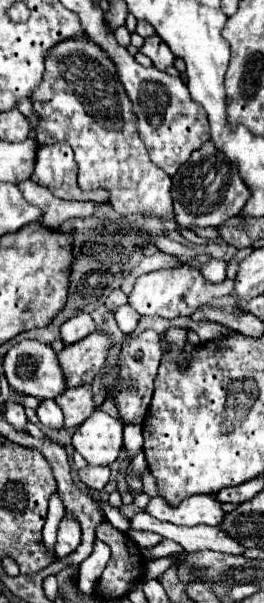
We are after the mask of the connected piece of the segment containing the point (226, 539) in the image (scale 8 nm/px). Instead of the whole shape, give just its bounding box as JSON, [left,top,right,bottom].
[130,514,244,554]

